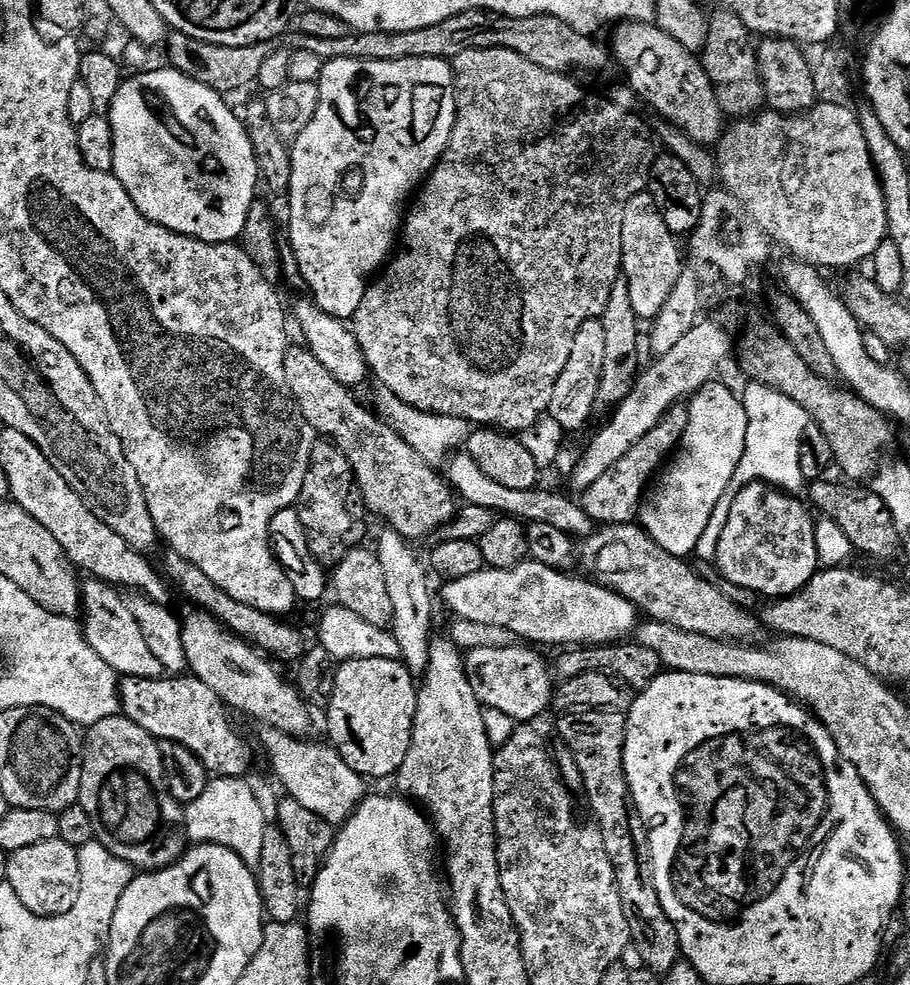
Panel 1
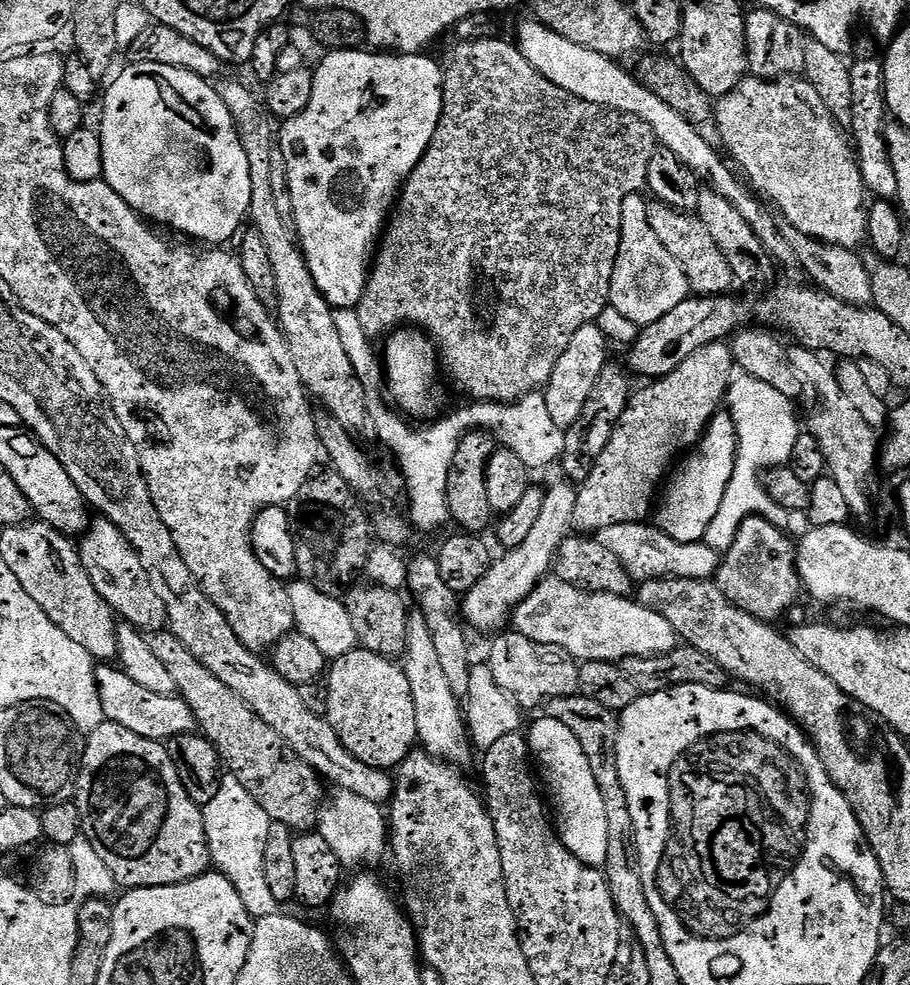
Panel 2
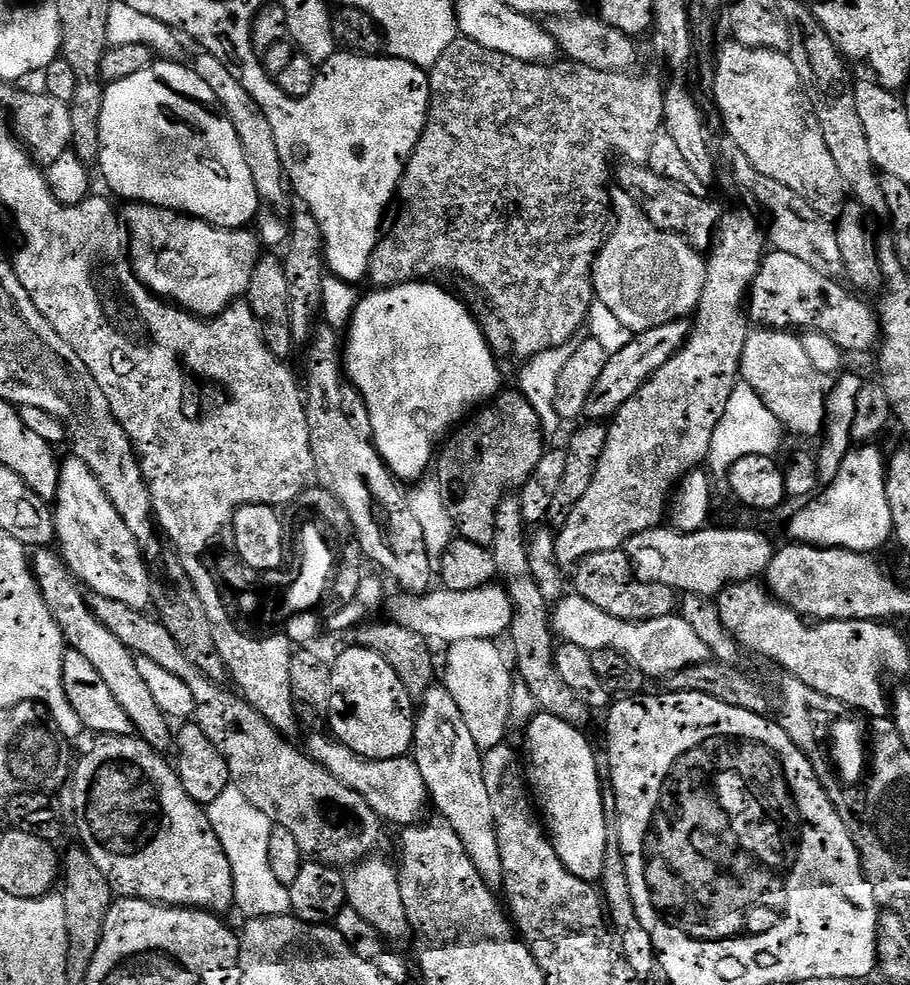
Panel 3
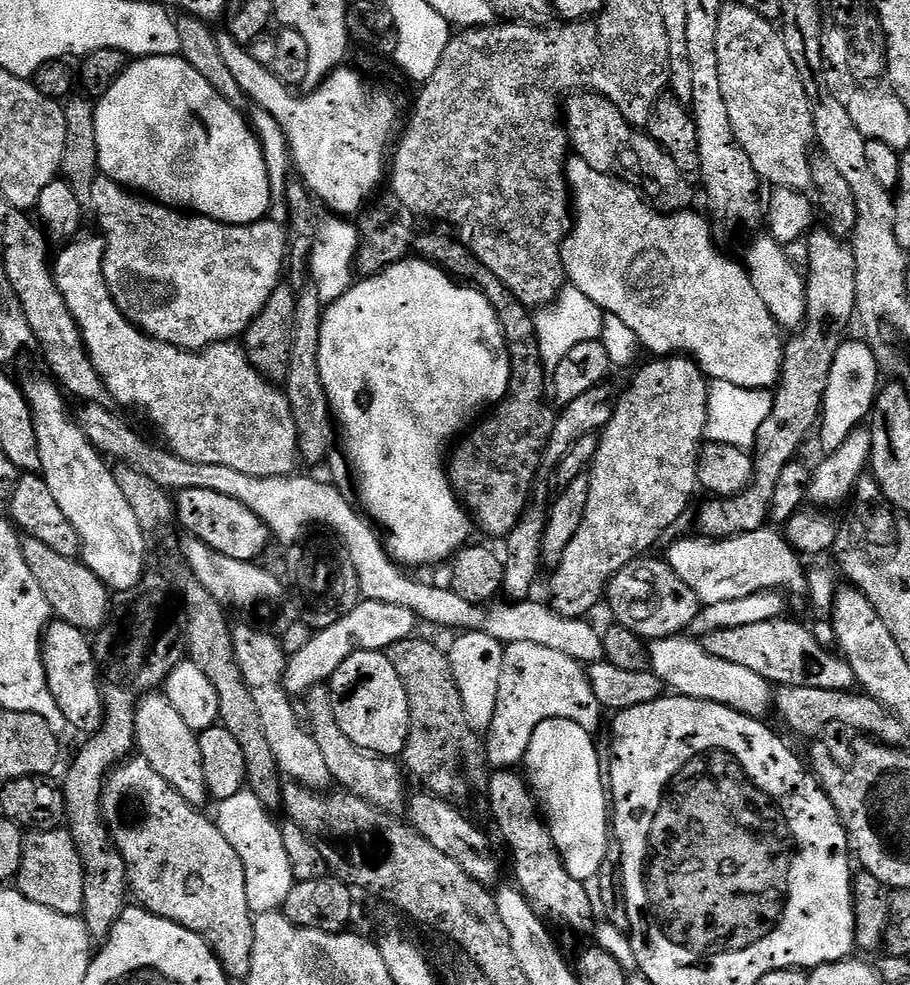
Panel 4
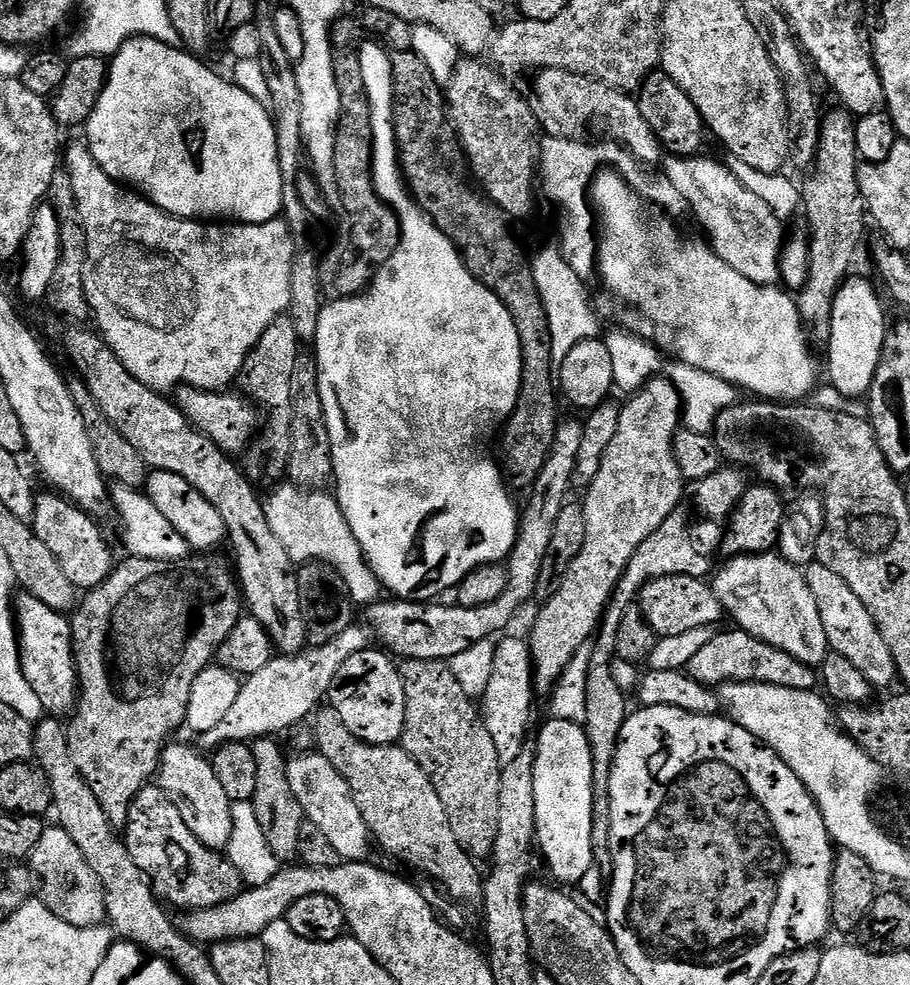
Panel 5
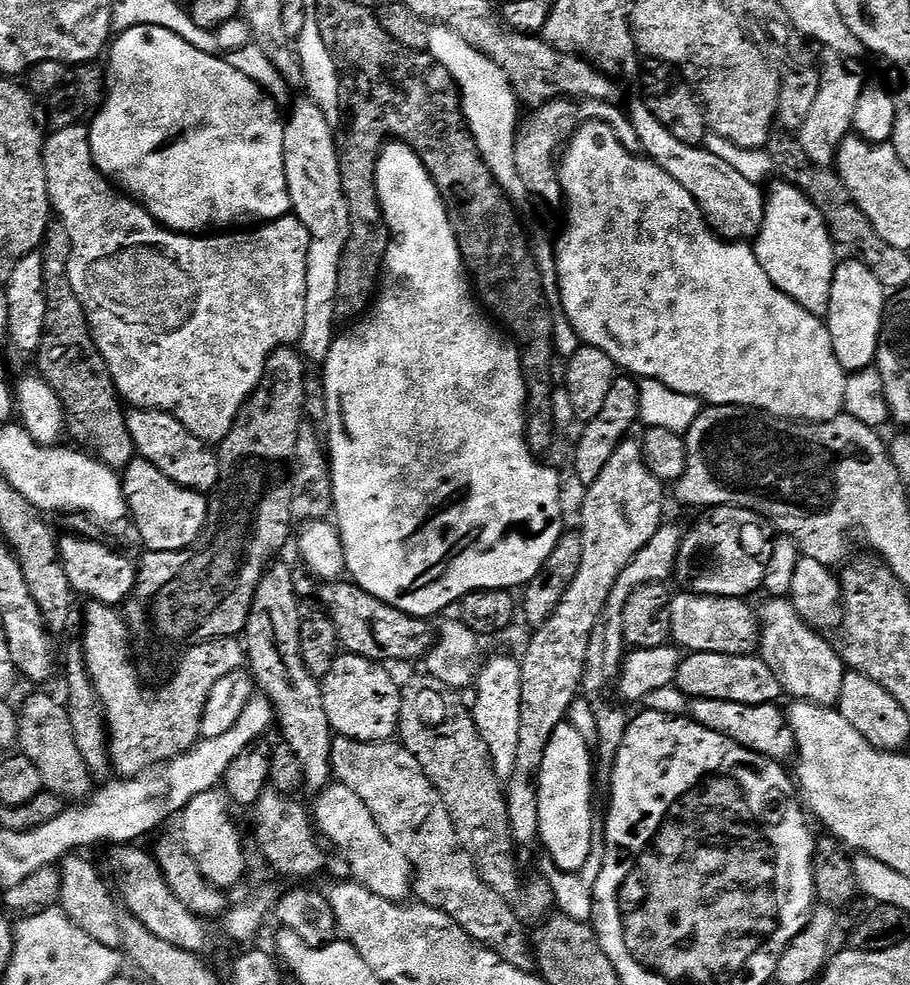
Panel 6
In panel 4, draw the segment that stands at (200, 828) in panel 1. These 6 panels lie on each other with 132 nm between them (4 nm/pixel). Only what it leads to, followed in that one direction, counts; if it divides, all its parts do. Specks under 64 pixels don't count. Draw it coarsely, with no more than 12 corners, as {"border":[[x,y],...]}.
{"border":[[251,790],[214,819],[242,858],[253,915],[296,883],[281,827]]}

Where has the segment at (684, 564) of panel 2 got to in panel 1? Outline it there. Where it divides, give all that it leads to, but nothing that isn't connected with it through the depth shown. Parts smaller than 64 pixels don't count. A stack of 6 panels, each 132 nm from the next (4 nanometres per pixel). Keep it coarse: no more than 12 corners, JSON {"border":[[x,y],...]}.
{"border":[[467,454],[446,479],[465,505],[521,522],[546,522],[573,538],[594,530],[579,503],[556,492],[509,490]]}

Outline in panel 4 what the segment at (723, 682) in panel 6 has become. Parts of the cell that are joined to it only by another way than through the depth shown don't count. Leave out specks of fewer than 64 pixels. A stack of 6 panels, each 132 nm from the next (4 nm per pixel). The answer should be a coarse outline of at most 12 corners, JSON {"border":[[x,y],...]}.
{"border":[[789,618],[703,637],[714,658],[780,688],[857,687],[854,670]]}

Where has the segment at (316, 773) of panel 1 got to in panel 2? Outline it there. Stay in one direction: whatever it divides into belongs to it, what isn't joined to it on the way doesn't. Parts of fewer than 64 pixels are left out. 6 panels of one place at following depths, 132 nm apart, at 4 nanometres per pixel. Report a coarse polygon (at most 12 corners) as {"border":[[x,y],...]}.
{"border":[[338,788],[318,831],[348,870],[390,852],[385,809]]}

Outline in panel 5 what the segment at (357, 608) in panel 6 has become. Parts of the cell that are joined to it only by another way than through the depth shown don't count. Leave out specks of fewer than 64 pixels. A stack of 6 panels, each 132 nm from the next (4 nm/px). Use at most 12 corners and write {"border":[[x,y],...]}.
{"border":[[561,419],[490,606],[381,598],[366,627],[401,661],[450,662],[535,597],[584,425]]}

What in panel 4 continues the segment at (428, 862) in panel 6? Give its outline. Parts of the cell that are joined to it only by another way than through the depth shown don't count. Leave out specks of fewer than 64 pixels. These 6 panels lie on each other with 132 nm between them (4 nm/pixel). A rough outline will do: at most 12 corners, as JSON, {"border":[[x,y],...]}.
{"border":[[327,687],[303,700],[333,781],[382,812],[406,808],[405,769],[354,746]]}

